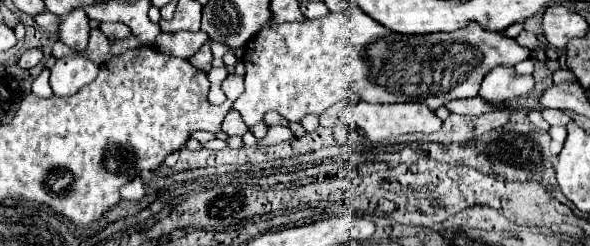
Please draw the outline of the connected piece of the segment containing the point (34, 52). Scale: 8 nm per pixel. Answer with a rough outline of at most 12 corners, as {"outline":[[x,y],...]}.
{"outline":[[27,49],[19,67],[31,69],[43,61],[41,49]]}

